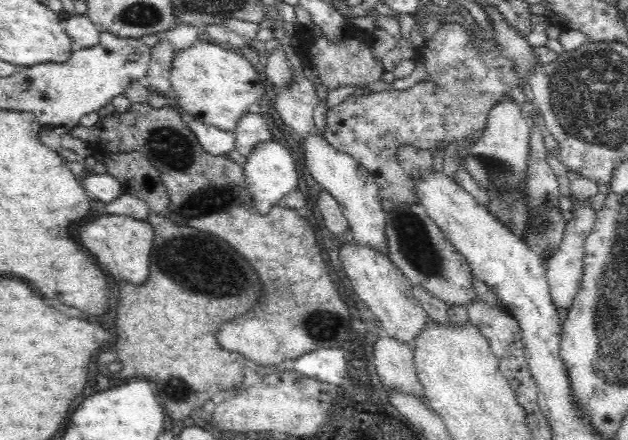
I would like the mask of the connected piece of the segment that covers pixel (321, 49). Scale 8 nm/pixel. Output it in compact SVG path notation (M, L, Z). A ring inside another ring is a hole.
M355 28L356 32L351 37L351 30L346 33L346 38L342 37L338 42L325 42L324 38L313 34L311 29L300 29L297 38L300 46L296 48L297 55L306 61L317 71L319 81L327 87L327 89L337 89L337 87L355 87L377 85L381 81L381 75L385 73L382 59L374 56L374 38L373 32Z

